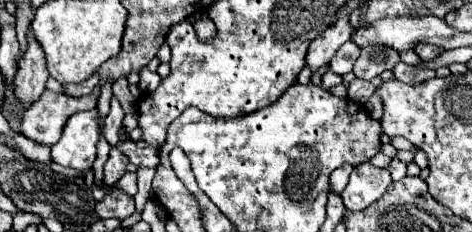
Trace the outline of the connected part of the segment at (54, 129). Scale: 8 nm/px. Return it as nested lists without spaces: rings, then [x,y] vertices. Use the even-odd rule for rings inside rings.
[[[100,85],[88,97],[80,97],[80,99],[62,93],[44,91],[40,101],[34,103],[24,113],[18,133],[22,133],[24,137],[36,143],[54,145],[62,133],[66,119],[78,111],[94,109],[98,97],[100,97]]]

